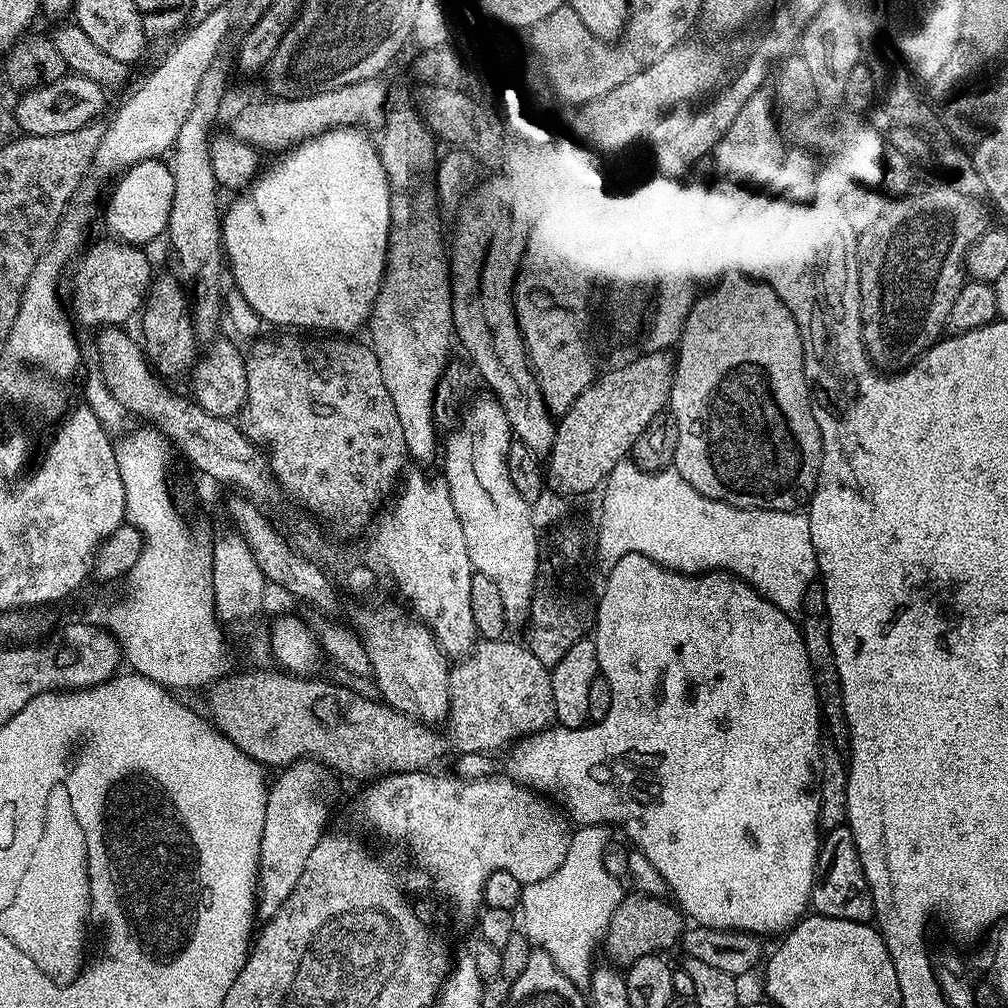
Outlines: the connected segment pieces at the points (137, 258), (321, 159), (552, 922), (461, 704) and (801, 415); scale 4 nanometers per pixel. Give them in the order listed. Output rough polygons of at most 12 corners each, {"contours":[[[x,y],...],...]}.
{"contours":[[[96,243],[65,279],[75,323],[122,326],[154,276],[145,251]],[[285,151],[222,212],[265,325],[365,327],[383,275],[378,152]],[[602,824],[523,885],[523,933],[581,990],[626,895]],[[481,639],[448,674],[448,740],[493,754],[555,721],[549,665]],[[746,278],[674,352],[674,470],[803,509],[824,453],[802,338]]]}

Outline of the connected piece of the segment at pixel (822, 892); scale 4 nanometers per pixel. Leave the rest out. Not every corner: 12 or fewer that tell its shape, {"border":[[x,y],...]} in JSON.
{"border":[[846,826],[827,829],[811,907],[868,922],[870,882]]}

